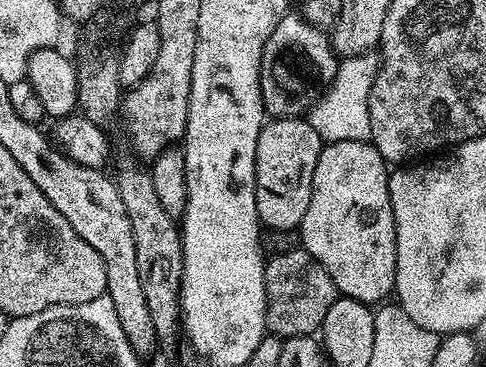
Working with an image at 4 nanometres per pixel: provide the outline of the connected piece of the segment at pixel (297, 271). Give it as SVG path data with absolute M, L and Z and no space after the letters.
M300 246L281 252L266 261L265 324L266 329L282 340L316 335L327 316L330 302L338 296L327 270Z

